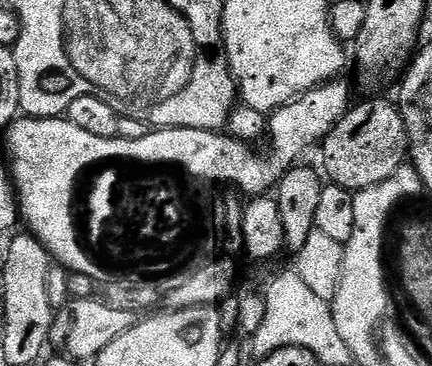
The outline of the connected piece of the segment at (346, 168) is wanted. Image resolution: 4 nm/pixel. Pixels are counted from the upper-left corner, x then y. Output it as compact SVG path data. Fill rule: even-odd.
M374 95L362 99L366 101L359 105L357 102L320 142L321 168L333 184L351 191L376 187L376 183L384 183L384 179L388 179L388 175L392 175L407 160L408 146L402 111L393 100L385 101L384 97Z

